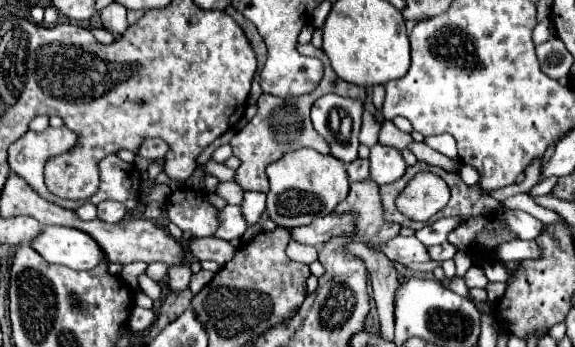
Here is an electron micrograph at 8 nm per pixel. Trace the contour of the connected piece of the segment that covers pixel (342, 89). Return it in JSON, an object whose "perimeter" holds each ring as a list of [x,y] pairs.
{"perimeter":[[[312,44],[306,46],[298,46],[298,52],[304,56],[314,56],[320,58],[324,64],[324,78],[320,82],[320,86],[300,98],[292,98],[292,100],[280,100],[274,98],[270,94],[262,94],[258,98],[258,112],[256,116],[246,124],[246,128],[242,128],[240,132],[234,134],[234,138],[230,140],[230,146],[234,150],[234,156],[238,156],[242,160],[240,168],[236,170],[236,182],[244,188],[244,190],[258,190],[258,192],[268,192],[268,176],[264,172],[264,168],[278,160],[282,154],[290,152],[290,150],[298,150],[298,148],[314,148],[322,154],[328,154],[328,146],[326,140],[322,140],[322,136],[312,128],[310,122],[310,108],[314,104],[314,100],[318,100],[324,94],[338,94],[338,96],[352,96],[352,98],[360,98],[366,100],[366,88],[358,88],[358,84],[350,84],[342,78],[338,78],[332,68],[330,68],[330,60],[326,58],[326,54],[318,48],[314,48]]]}

